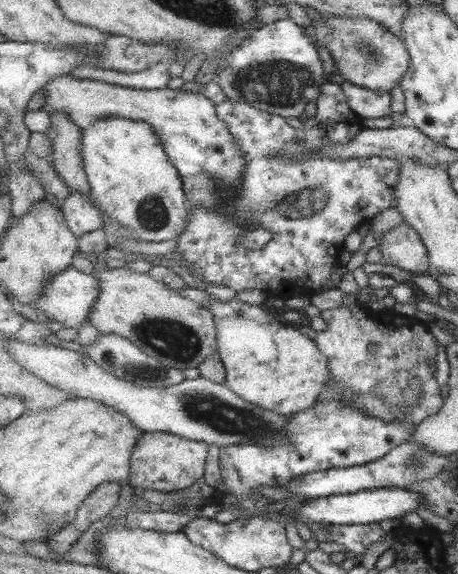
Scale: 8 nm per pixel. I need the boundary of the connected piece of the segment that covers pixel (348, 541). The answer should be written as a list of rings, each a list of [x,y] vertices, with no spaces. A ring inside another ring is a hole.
[[[381,524],[332,525],[327,531],[330,532],[329,541],[335,542],[341,549],[355,555],[363,555],[375,541],[385,539],[387,533],[381,529]]]

